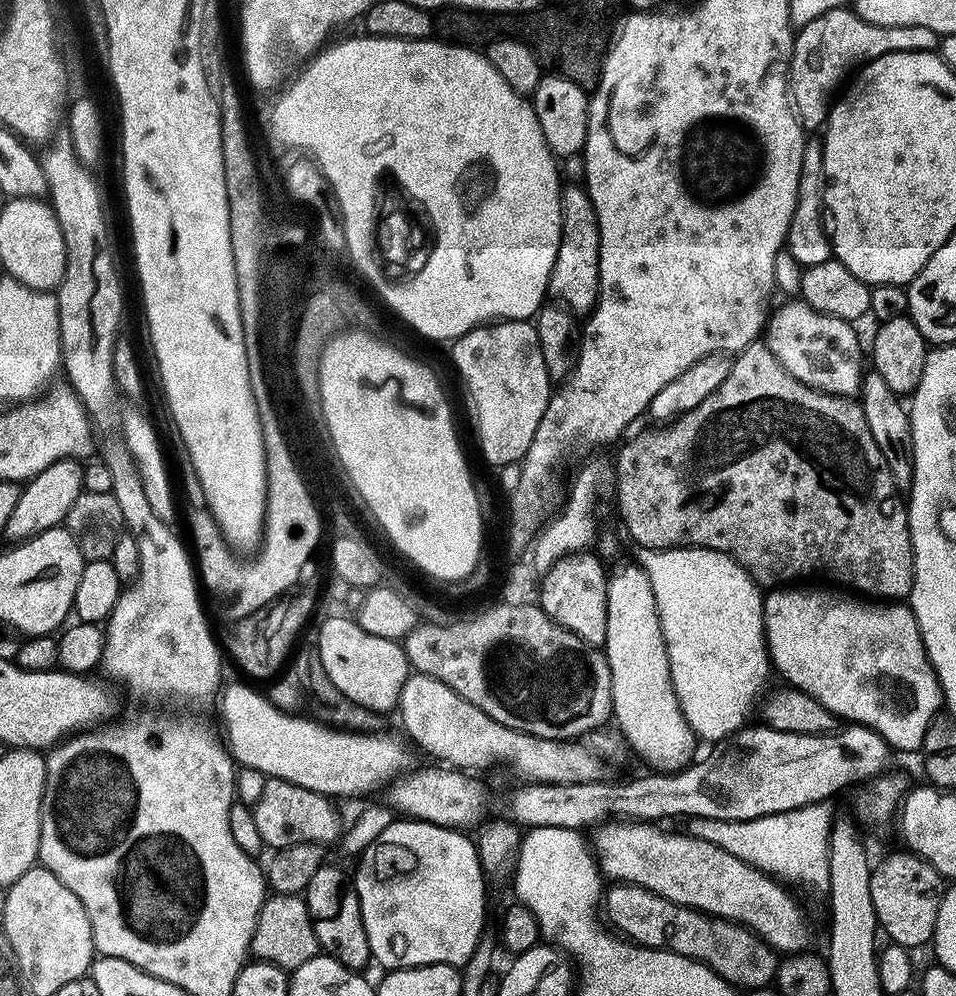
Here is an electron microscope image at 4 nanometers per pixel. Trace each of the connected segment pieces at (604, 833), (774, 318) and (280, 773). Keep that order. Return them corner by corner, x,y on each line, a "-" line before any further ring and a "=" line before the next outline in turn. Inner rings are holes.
613,818
599,825
591,833
593,836
592,840
590,836
590,848
599,871
607,879
609,876
609,881
637,884
675,904
696,908
710,916
719,916
722,920
732,920
750,929
755,936
759,936
780,954
802,952
811,945
808,944
812,940
808,920
804,917
799,902
784,890
785,885
779,879
734,858
734,854
714,846
714,842
702,842
702,838
694,838
683,831
680,832
667,832
664,826
657,826
652,822
=
801,300
784,302
777,311
769,315
765,324
764,343
781,366
794,378
798,378
804,385
829,392
831,396
855,397
860,391
860,383
864,380
866,371
866,352
860,349
860,336
855,332
853,321
834,318
830,314
822,314
=
232,684
227,688
228,685
218,696
220,720
224,723
226,747
237,765
245,764
256,772
265,772
265,777
294,782
329,798
364,796
375,788
383,789
409,767
407,750
392,736
384,736
380,732
346,732
304,714
284,712
276,708
263,691
255,692
244,684

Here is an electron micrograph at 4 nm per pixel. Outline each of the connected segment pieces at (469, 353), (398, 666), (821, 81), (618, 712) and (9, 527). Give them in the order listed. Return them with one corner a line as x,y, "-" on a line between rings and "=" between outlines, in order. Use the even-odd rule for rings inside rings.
497,320
481,324
451,341
452,360
468,387
476,407
480,452
488,464
503,466
523,461
534,430
546,414
550,379
543,361
535,323
526,320
=
328,616
316,632
316,648
322,654
322,666
334,681
334,686
358,702
381,714
395,709
400,702
402,686
410,675
408,659
397,641
378,638
378,634
366,634
355,619
348,616
=
841,6
830,10
814,18
814,22
802,25
792,41
790,99
796,115
805,129
819,129
828,119
837,95
836,87
849,79
848,71
852,67
855,69
891,52
936,52
937,48
936,32
926,30
926,26
874,26
851,7
=
639,563
620,564
616,569
611,569
606,638
602,651
608,657
610,666
612,716
623,743
627,747
629,744
652,767
649,769
657,773
680,771
693,759
692,751
698,745
698,737
686,722
682,706
674,694
654,590
=
69,458
46,466
46,470
32,477
21,487
18,506
14,506
14,514
10,514
10,522
6,522
3,535
8,535
9,541
23,542
51,528
61,527
68,519
70,506
74,506
74,498
85,491
83,472
81,461

